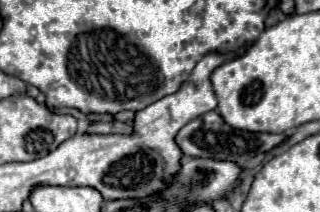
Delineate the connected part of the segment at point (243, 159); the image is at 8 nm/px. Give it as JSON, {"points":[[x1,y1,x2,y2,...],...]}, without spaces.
{"points":[[209,111,193,121,189,121,185,127,175,137,175,143,183,151,183,155,191,157,213,157,213,159,225,159,225,161,235,161,239,165,247,165,253,157,269,153,277,145,281,145,289,135,285,133,249,133,249,131,239,131,229,127,223,117,217,111]]}

